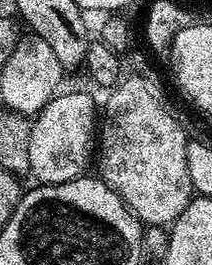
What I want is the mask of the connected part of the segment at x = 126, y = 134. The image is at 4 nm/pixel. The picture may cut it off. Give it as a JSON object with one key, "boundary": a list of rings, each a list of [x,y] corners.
{"boundary":[[[122,77],[116,86],[108,91],[109,99],[105,102],[105,119],[99,122],[99,141],[95,146],[96,173],[134,214],[138,222],[145,226],[168,227],[187,208],[195,196],[191,184],[191,172],[187,172],[187,135],[177,118],[165,107],[157,90],[145,78]]]}

